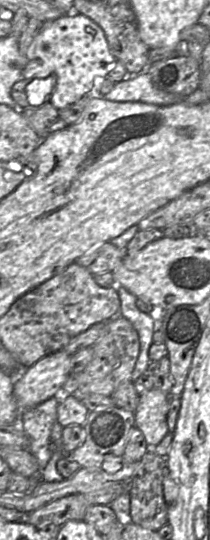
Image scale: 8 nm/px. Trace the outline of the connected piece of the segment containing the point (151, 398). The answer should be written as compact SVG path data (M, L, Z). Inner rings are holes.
M157 388L139 394L135 426L143 432L148 445L156 446L169 432L169 395Z

